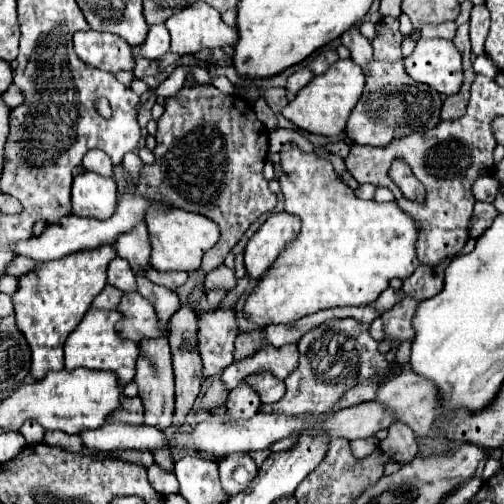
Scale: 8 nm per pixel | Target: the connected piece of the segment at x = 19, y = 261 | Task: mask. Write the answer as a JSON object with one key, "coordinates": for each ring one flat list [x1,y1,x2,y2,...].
{"coordinates":[[17,256,13,260,13,266,9,268,9,274,11,276,25,276,27,272,31,272,35,268,35,260,33,258,27,258,27,256]]}

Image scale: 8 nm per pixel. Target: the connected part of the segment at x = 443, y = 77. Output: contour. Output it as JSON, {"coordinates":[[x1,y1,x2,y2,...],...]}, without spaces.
{"coordinates":[[419,38,415,52,405,60,405,70,413,80,429,84,445,96,459,92,463,84,461,52,445,38]]}

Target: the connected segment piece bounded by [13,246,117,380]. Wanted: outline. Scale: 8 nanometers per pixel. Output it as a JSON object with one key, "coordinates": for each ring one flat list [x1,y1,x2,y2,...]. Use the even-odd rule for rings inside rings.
{"coordinates":[[113,246,93,250,93,254,71,254,61,260,41,262,33,274,19,278,19,290,13,294,17,328,27,338,31,350,31,378,41,380,49,370,63,368,63,344,77,328,95,296,107,286,107,264,115,258]]}

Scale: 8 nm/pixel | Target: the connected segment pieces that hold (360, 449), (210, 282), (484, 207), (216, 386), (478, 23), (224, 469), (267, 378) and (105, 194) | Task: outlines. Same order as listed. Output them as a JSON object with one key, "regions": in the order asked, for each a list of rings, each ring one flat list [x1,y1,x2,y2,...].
{"regions":[[[373,436,373,438,367,438,367,440,353,440,351,442,351,452,355,458,367,458,373,454,373,450,379,446,379,440]],[[219,266,217,270,213,270,207,278,205,278,205,288,207,290,225,290,225,292,233,292,237,288,237,278,235,272,227,266]],[[475,202,475,210,473,210,473,218,471,218,471,236,475,236,475,238,481,236,483,230,491,226,495,216,499,216,499,212,493,204]],[[215,376,215,378,211,380,211,384,209,384,207,392,205,392,205,394,203,394,203,398,201,398,201,408,203,408,203,410,207,410,207,412,213,412,213,408,225,406,227,396,229,396,229,392,227,392,225,384,221,382,221,378,219,378,219,376]],[[473,6,471,10,471,48,479,56,483,54,483,44,489,32,489,10,481,6]],[[229,454,219,460,219,476,223,490,235,496,257,476,257,466,249,454]],[[257,372,247,376,247,382,253,382,257,386,257,394,261,394,261,400,267,402,275,402,285,394,285,384,279,382,277,378,273,378,271,372]],[[85,172,73,180,73,214,105,220,111,218,118,201,117,184,113,178]]]}

